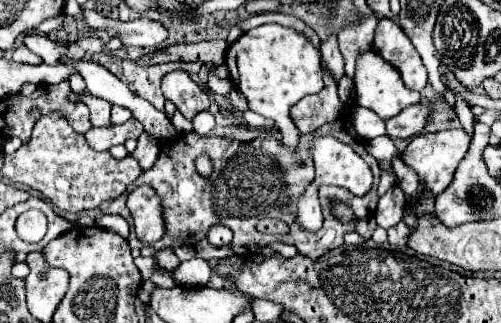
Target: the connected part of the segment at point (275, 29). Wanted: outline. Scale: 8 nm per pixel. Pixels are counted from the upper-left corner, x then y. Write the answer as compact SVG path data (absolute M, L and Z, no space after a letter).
M263 24L247 30L237 42L229 46L225 65L233 86L247 98L249 110L275 120L275 128L283 136L283 146L295 150L299 146L301 132L295 130L289 108L303 96L317 94L324 88L320 55L311 46L311 42L291 28L283 28L279 24Z

